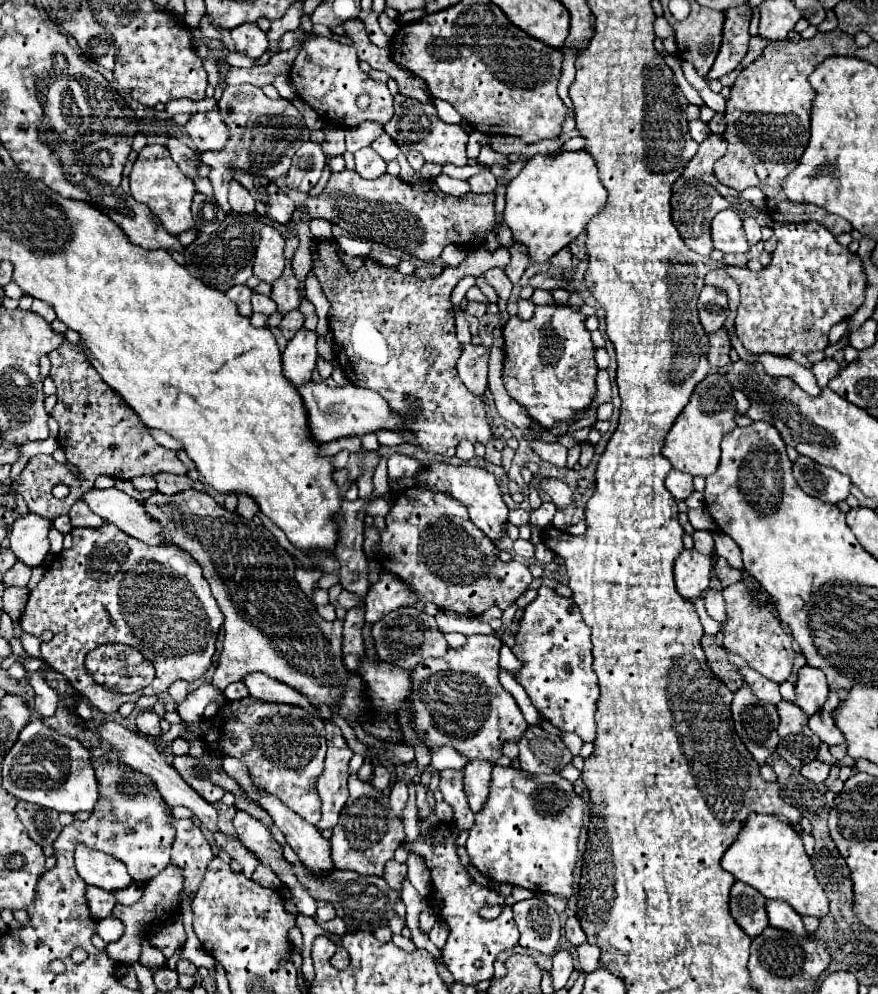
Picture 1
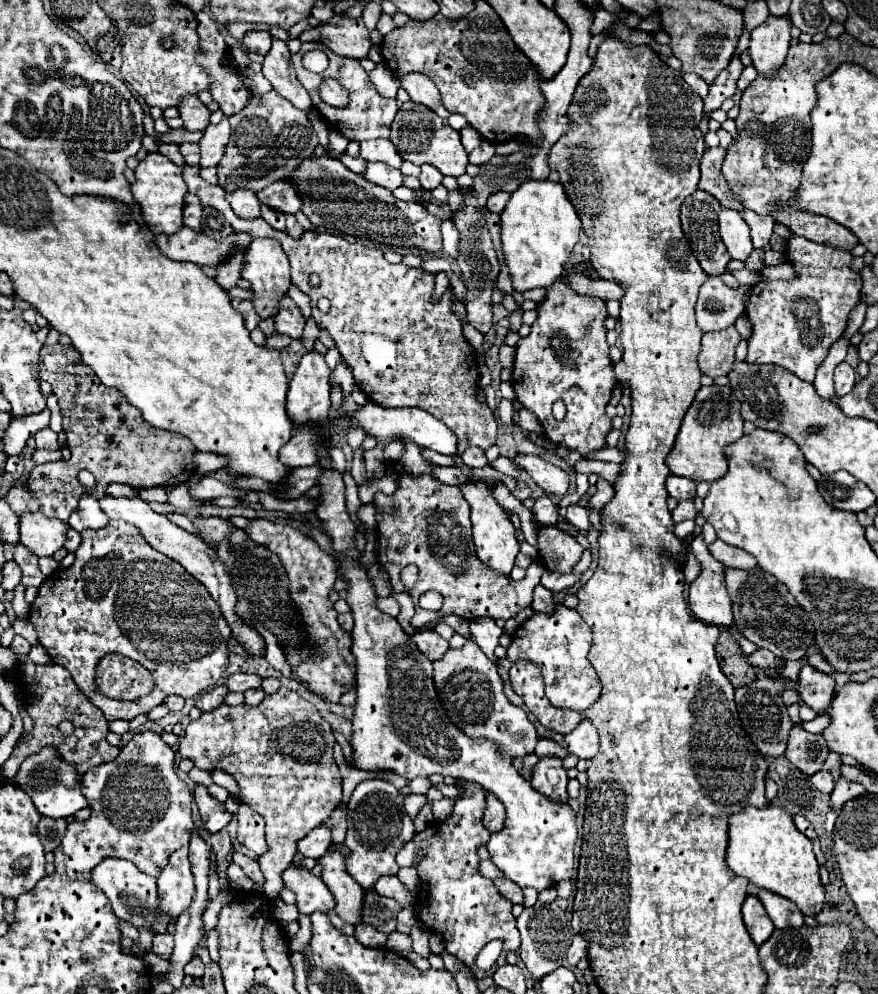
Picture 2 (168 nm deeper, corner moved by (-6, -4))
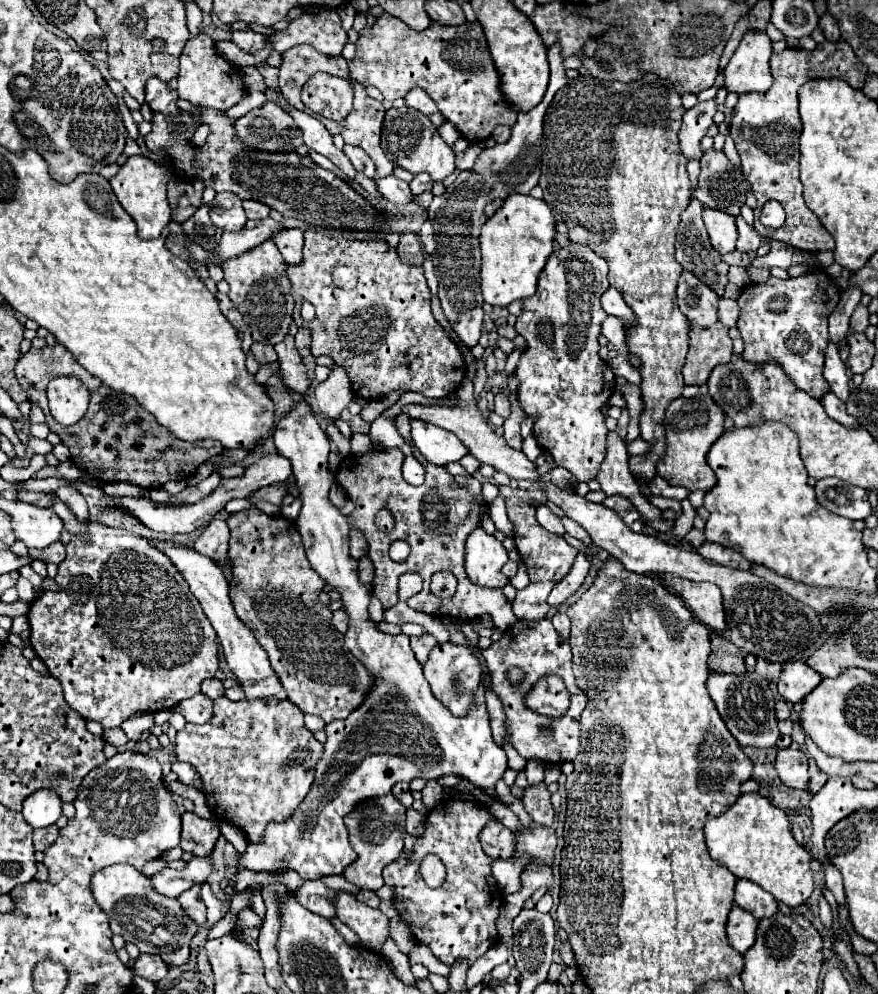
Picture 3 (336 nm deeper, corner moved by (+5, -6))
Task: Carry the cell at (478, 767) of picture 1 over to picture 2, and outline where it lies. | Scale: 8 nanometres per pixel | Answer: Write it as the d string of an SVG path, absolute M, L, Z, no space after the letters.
M487 792L485 794L485 814L483 814L483 824L489 832L495 832L495 830L501 830L503 822L505 822L505 806L501 804L501 800L493 794L493 792Z

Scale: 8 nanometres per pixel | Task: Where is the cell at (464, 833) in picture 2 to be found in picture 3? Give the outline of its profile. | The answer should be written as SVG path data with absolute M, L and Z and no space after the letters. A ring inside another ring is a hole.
M450 798L448 802L452 802L450 808L430 812L428 818L432 818L432 814L434 814L436 820L426 822L424 836L416 838L414 858L406 860L406 856L402 856L402 860L396 860L394 864L384 868L384 882L386 882L386 886L394 888L392 904L398 910L398 914L402 916L402 920L410 926L414 938L420 944L426 944L440 962L452 966L460 958L474 962L476 958L480 958L488 948L492 948L498 942L496 918L498 918L498 908L504 902L504 896L502 896L502 890L496 886L496 880L492 876L492 868L490 868L492 860L484 854L484 850L480 846L480 838L478 838L482 828L488 822L494 822L496 818L490 814L490 810L486 806L482 806L482 804L476 806L474 802L468 802L464 798ZM426 854L436 854L446 866L446 880L438 888L428 888L420 876L418 866Z

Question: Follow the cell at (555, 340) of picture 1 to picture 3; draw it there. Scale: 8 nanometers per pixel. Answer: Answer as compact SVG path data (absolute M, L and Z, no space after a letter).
M568 244L558 252L552 252L544 270L540 272L538 290L530 300L522 302L522 312L516 322L518 334L526 338L526 350L520 356L516 376L520 380L518 388L518 402L520 408L536 418L534 420L534 438L538 440L540 448L552 454L558 466L564 466L578 482L590 482L596 478L600 464L606 456L606 434L608 428L604 426L602 408L606 406L610 394L614 392L616 380L608 364L598 356L600 344L600 326L606 318L602 312L600 296L606 292L608 284L608 262L602 256L584 244Z

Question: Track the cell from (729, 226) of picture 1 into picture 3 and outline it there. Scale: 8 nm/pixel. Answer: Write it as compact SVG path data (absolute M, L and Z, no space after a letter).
M704 208L702 220L706 224L712 246L720 254L728 254L728 252L736 250L736 224L730 214L718 212L712 208Z

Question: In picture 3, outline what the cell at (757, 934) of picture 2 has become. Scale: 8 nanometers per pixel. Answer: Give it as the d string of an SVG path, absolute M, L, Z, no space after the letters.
M738 906L732 908L732 912L728 914L728 922L726 922L726 934L730 940L730 946L744 954L756 938L756 926L758 920L754 916L750 916L748 912L742 912Z

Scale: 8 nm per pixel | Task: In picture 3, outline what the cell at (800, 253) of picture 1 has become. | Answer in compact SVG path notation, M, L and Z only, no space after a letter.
M808 272L790 280L770 278L764 284L748 284L738 298L740 318L736 326L744 340L742 356L754 364L768 360L778 362L800 390L820 400L830 392L822 374L828 344L828 316L838 306L838 300L840 294L836 286L822 272Z

